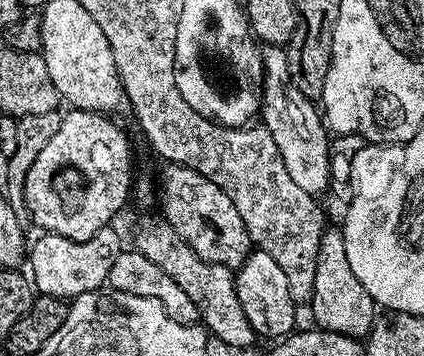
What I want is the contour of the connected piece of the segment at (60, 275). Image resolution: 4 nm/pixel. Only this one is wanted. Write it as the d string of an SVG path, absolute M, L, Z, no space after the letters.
M112 225L104 226L102 230L95 232L95 236L91 236L91 240L82 242L46 233L37 236L41 238L34 242L32 239L27 250L27 267L29 266L28 273L36 293L72 300L83 292L102 289L108 283L111 264L115 264L123 249L121 238L113 229Z

